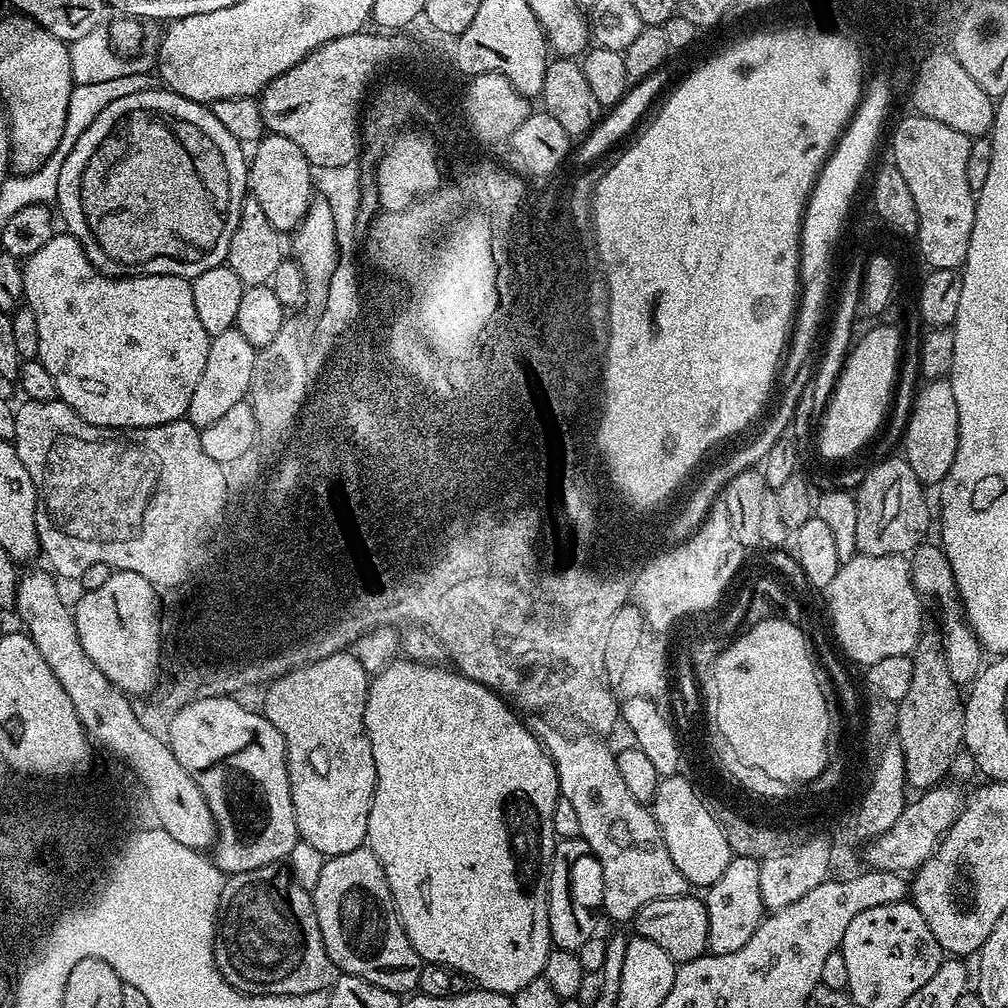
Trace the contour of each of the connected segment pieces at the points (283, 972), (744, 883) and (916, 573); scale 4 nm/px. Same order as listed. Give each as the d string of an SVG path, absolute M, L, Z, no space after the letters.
M271 864L270 866L262 866L258 870L231 873L225 879L224 888L220 891L219 911L222 915L218 920L212 953L216 959L218 970L222 974L222 978L226 978L226 982L230 982L230 986L234 986L240 992L246 992L253 996L308 996L312 992L322 992L331 989L332 985L336 983L338 970L334 966L334 962L330 962L330 958L326 954L326 946L322 942L322 934L318 926L318 918L314 910L312 894L302 886L294 883L291 871L287 867L280 864Z
M733 855L730 866L722 873L722 878L706 890L703 897L708 919L708 952L711 955L734 954L758 930L760 921L766 915L762 902L762 886L758 886L760 860L754 856Z
M925 542L911 553L910 567L912 569L912 585L923 597L936 599L940 607L940 616L944 619L942 635L944 638L944 653L946 666L950 666L950 674L956 683L964 686L976 679L982 671L982 649L980 639L972 632L964 615L964 605L960 603L960 592L954 578L953 568L944 554L943 547L934 542Z

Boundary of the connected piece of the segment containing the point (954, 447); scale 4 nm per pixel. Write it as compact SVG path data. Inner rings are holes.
M951 379L929 380L917 391L912 401L912 413L904 431L902 458L914 470L914 474L925 486L939 486L946 478L950 466L954 466L954 454L958 450L958 402L954 402L954 390Z

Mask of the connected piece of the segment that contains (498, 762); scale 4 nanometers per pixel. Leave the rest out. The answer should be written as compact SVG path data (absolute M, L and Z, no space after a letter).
M396 658L371 677L364 710L364 729L368 732L370 750L374 754L376 789L368 815L366 844L386 874L392 907L421 961L442 964L468 977L469 981L476 983L477 980L480 983L477 985L485 992L511 994L522 990L526 982L534 982L534 978L542 975L548 953L554 947L548 921L548 870L552 866L552 853L558 844L552 830L552 819L554 806L561 799L560 783L554 762L544 751L537 733L535 736L497 693L460 675L456 670L449 671L444 666Z

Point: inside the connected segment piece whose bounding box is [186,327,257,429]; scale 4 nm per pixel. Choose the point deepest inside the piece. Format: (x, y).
(229, 368)

